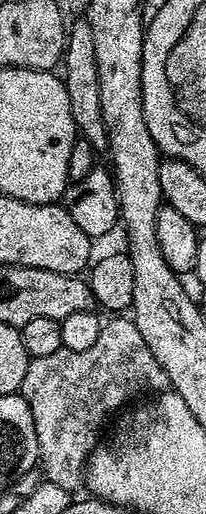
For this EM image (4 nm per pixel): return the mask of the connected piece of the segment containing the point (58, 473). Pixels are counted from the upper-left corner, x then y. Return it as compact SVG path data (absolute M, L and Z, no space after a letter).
M114 315L109 320L103 324L100 339L96 339L96 343L88 347L88 351L68 351L62 348L56 351L56 355L33 358L22 380L20 392L32 411L36 427L40 472L47 482L69 491L83 488L86 461L100 443L98 432L105 427L106 420L117 409L125 410L135 399L142 399L150 394L157 395L170 384L164 367L156 363L156 355L152 355L148 343L144 343L144 335L140 335L133 320L126 315Z

